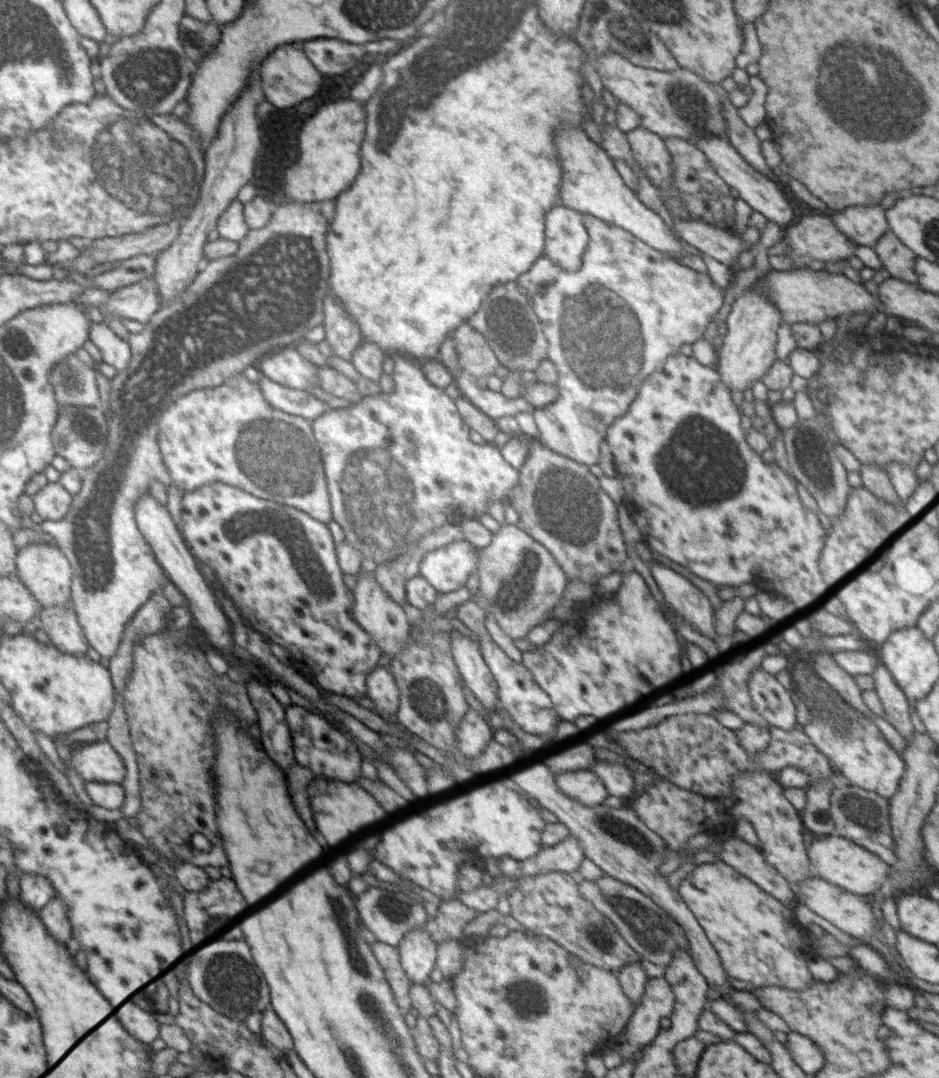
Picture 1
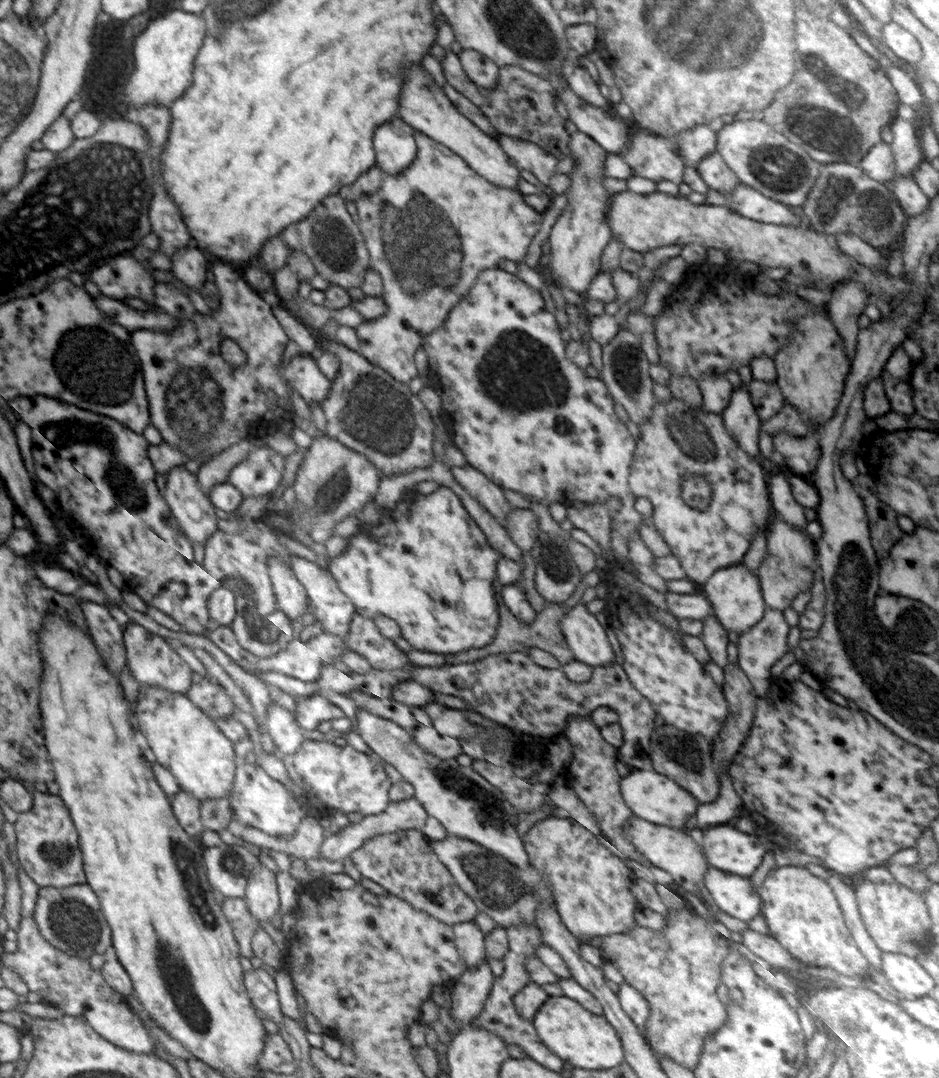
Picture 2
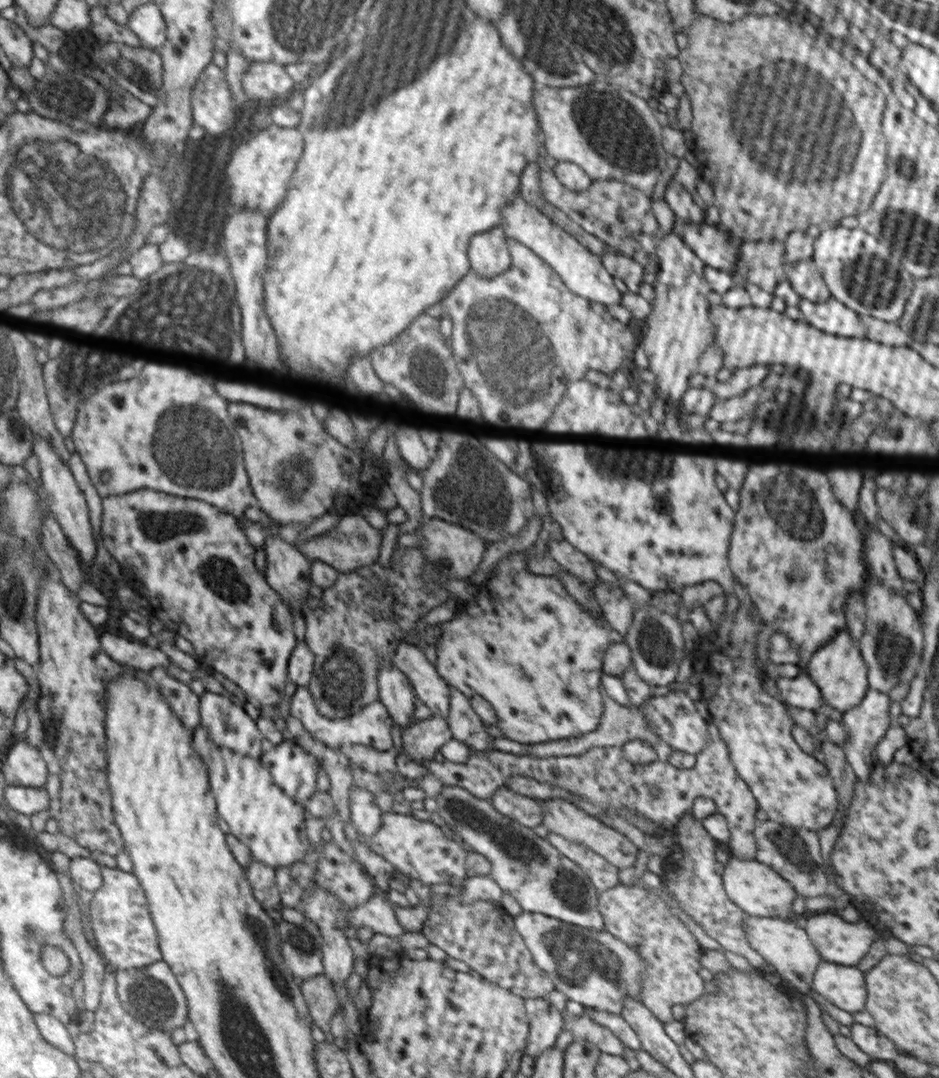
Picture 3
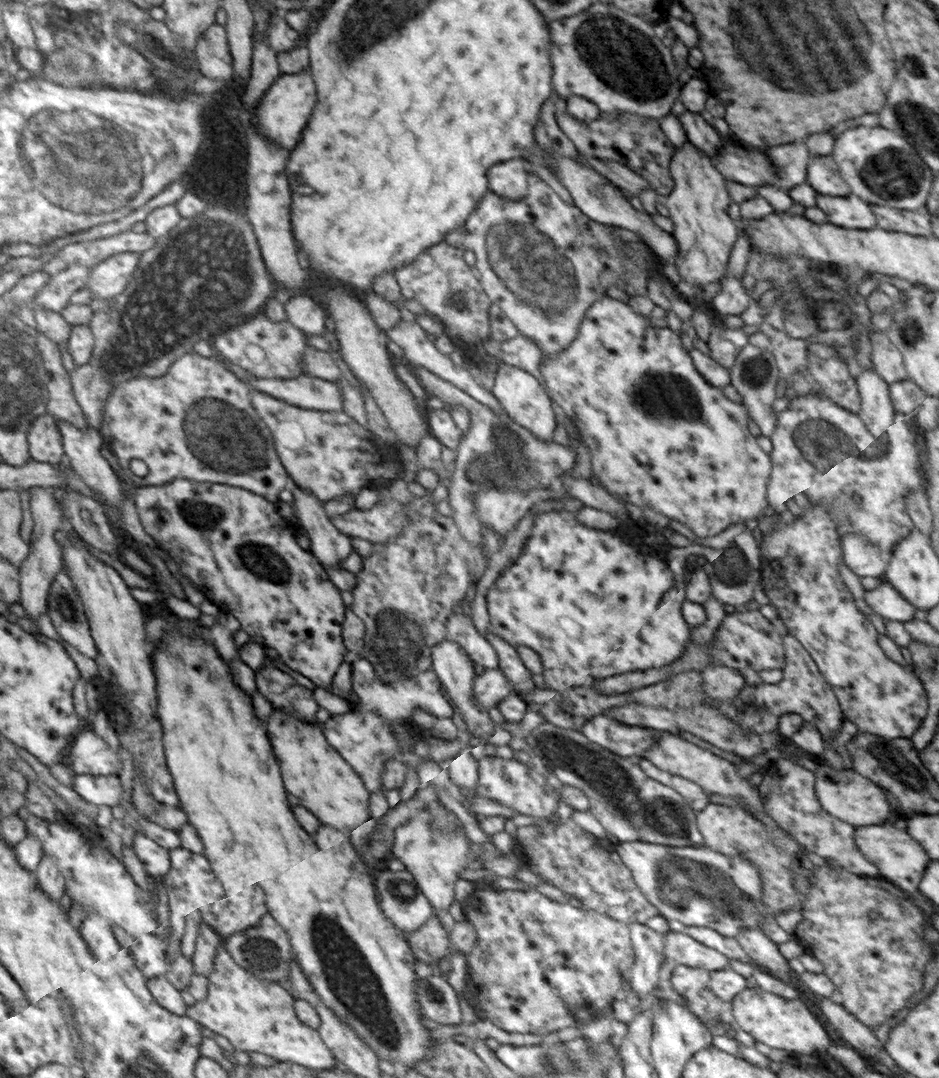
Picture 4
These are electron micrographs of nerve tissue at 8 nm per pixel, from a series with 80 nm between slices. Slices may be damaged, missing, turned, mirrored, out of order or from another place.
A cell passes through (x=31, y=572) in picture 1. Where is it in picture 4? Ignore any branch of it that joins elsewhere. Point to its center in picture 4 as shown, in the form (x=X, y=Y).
(x=4, y=508)

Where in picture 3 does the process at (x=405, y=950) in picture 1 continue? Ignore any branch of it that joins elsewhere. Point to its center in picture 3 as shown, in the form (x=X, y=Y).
(x=325, y=911)

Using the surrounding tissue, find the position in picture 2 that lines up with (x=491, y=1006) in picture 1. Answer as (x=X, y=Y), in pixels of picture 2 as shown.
(x=332, y=956)

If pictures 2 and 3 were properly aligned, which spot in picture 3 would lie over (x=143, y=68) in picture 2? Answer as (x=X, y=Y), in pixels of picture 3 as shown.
(x=235, y=188)

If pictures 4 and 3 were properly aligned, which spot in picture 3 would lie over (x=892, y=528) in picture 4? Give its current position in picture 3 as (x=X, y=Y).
(x=819, y=615)

